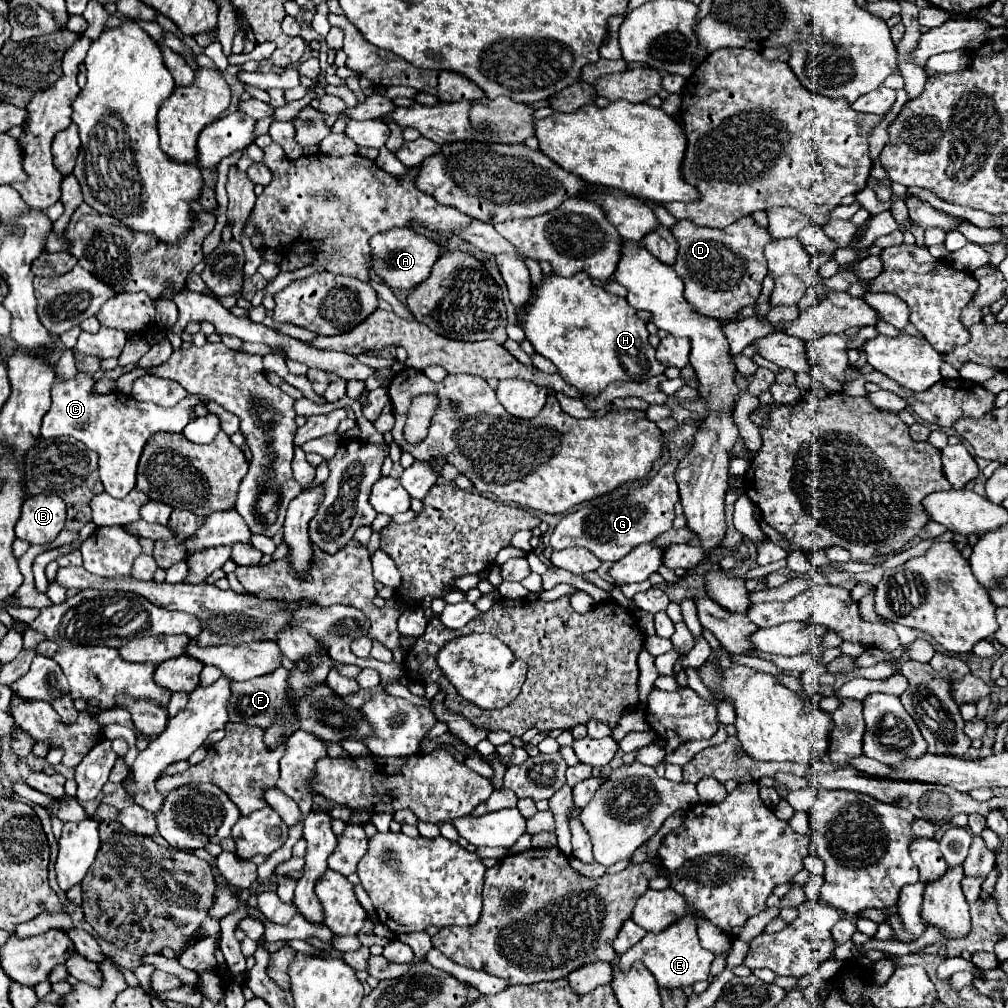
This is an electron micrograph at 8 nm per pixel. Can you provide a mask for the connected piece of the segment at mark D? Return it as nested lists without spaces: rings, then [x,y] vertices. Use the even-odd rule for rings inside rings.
[[[744,216],[726,228],[704,228],[690,220],[678,220],[672,228],[678,242],[678,258],[674,270],[684,282],[684,298],[702,316],[710,318],[734,318],[744,306],[756,304],[762,282],[768,274],[764,246],[774,238],[768,228],[754,222],[752,216]]]

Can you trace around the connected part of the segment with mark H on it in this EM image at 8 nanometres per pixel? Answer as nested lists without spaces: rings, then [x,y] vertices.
[[[578,272],[572,278],[560,278],[556,274],[544,276],[542,286],[536,290],[536,298],[530,300],[530,310],[524,316],[524,332],[534,350],[554,362],[560,376],[574,386],[584,398],[598,398],[608,384],[614,382],[642,382],[648,376],[664,374],[666,368],[656,358],[656,350],[648,342],[646,322],[636,316],[636,310],[620,296],[608,294],[602,286],[596,286],[586,272]]]

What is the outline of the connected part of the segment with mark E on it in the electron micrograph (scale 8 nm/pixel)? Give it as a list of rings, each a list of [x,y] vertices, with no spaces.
[[[682,918],[678,924],[672,924],[660,934],[648,932],[638,944],[634,944],[626,954],[620,954],[620,970],[626,972],[632,968],[632,964],[640,960],[644,966],[656,976],[658,986],[674,990],[674,988],[686,988],[696,982],[702,982],[710,974],[710,962],[714,960],[714,954],[700,946],[698,934],[696,934],[696,922],[692,918]]]

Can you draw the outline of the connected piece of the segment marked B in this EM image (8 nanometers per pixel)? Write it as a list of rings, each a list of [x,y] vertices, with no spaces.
[[[32,496],[22,504],[16,536],[30,544],[48,546],[56,540],[66,522],[66,504],[58,496]]]

